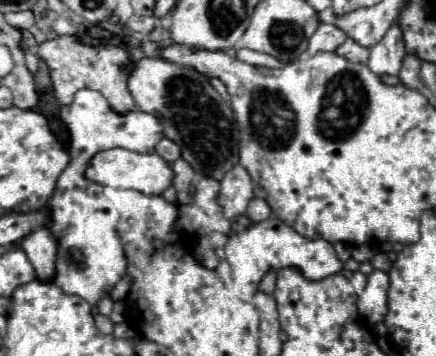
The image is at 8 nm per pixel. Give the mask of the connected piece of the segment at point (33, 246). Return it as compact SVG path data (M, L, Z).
M47 228L33 230L23 238L21 248L25 250L29 262L33 264L37 278L49 282L55 278L55 258L57 258L57 242L55 236Z

